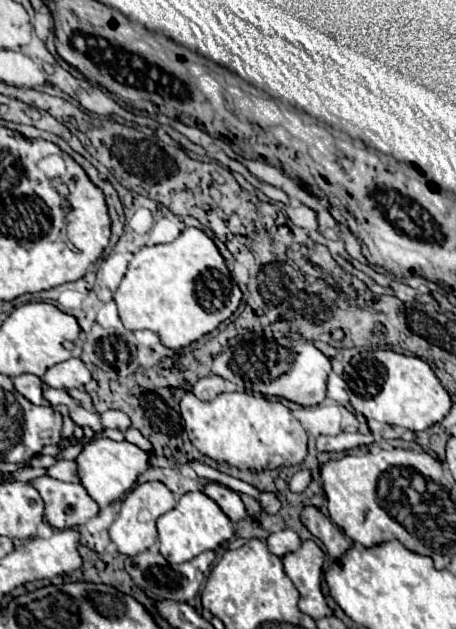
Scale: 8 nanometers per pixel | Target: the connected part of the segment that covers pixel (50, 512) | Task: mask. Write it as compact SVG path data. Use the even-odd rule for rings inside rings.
M41 476L29 482L45 502L45 520L59 530L85 524L99 512L97 502L89 498L81 484L61 482L49 476Z

